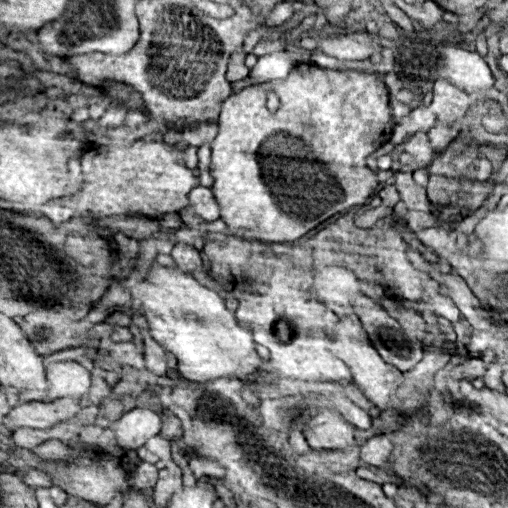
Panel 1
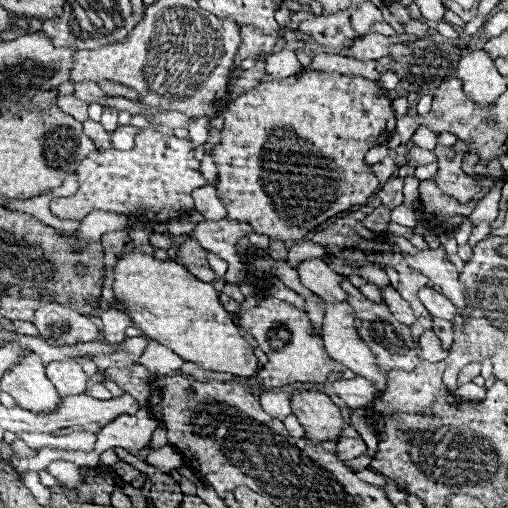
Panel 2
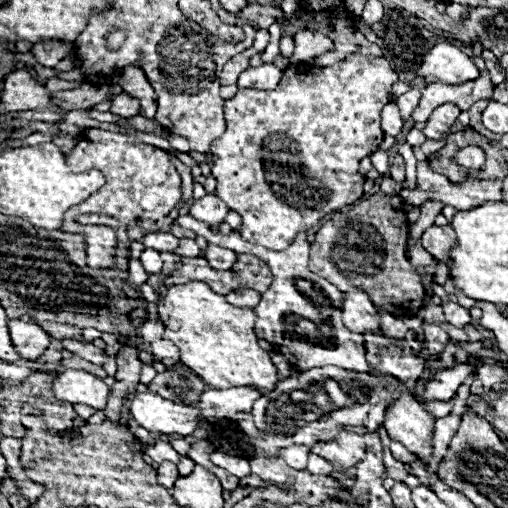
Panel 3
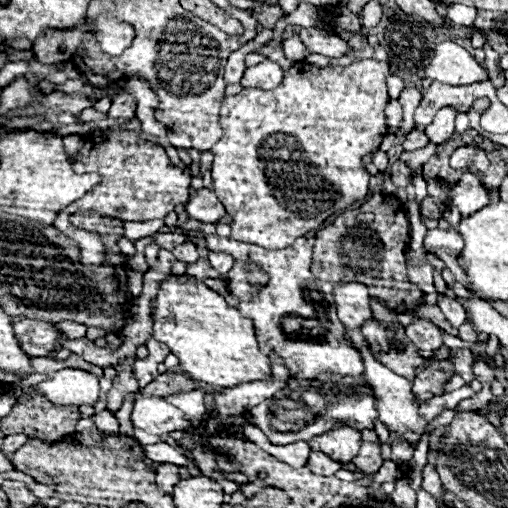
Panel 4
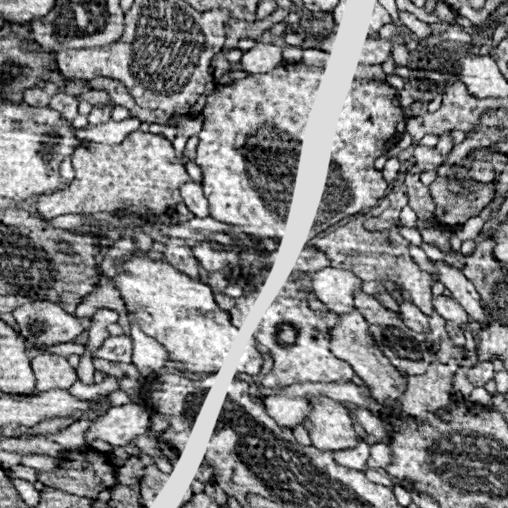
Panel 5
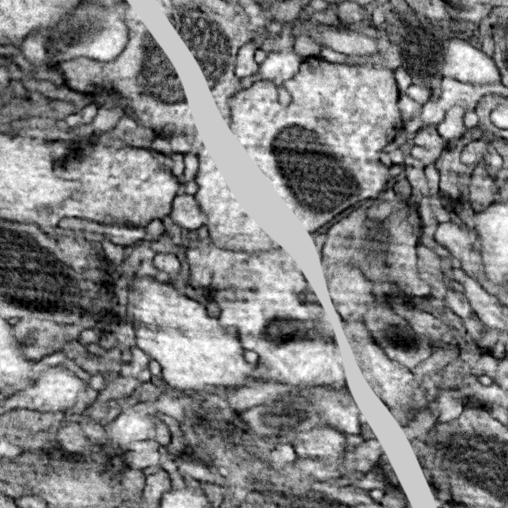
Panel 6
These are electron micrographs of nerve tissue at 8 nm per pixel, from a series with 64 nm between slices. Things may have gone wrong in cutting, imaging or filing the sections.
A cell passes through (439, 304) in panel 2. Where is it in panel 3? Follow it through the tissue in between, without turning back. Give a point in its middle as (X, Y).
(458, 317)

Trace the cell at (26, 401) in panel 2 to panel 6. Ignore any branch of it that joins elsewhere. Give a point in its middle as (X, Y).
(0, 357)

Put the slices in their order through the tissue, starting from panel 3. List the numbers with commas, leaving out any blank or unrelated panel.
3, 4, 6, 1, 5, 2

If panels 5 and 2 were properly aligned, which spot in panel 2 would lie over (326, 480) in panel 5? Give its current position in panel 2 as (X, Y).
(319, 477)

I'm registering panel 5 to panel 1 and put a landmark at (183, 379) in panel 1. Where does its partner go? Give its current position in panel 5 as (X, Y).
(174, 376)

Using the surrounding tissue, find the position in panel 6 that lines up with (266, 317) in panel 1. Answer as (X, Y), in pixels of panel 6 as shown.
(254, 323)

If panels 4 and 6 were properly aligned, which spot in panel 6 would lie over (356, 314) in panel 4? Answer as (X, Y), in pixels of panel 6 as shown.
(360, 312)

